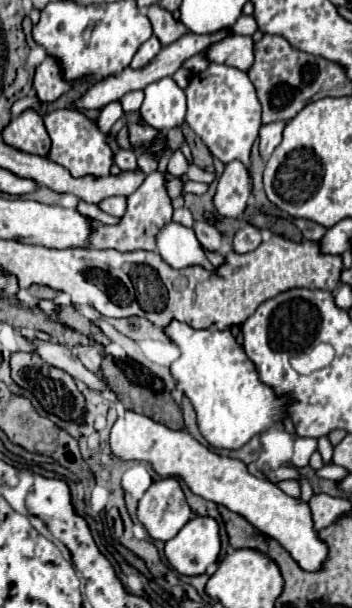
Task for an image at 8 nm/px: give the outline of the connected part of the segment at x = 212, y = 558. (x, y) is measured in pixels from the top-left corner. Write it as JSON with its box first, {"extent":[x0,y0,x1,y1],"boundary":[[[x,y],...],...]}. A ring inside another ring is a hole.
{"extent":[164,517,220,575],"boundary":[[[212,517],[190,519],[164,547],[168,563],[180,575],[202,575],[208,565],[218,563],[220,527]]]}

